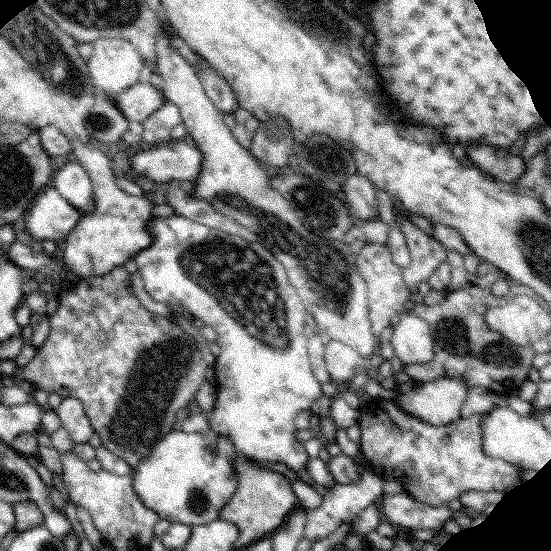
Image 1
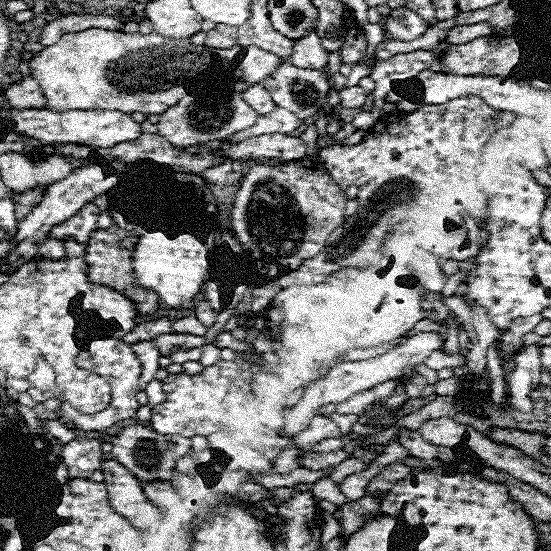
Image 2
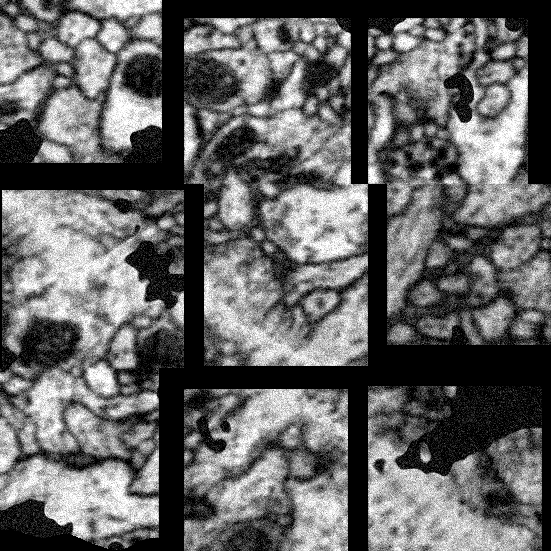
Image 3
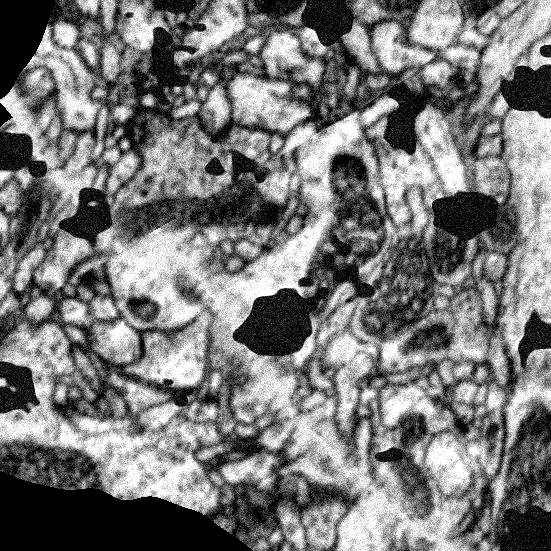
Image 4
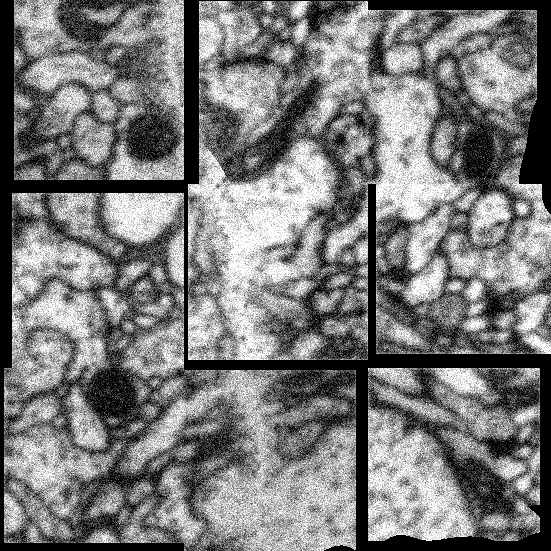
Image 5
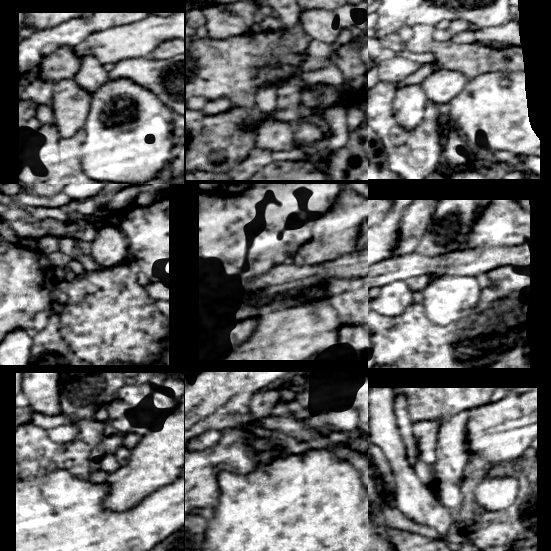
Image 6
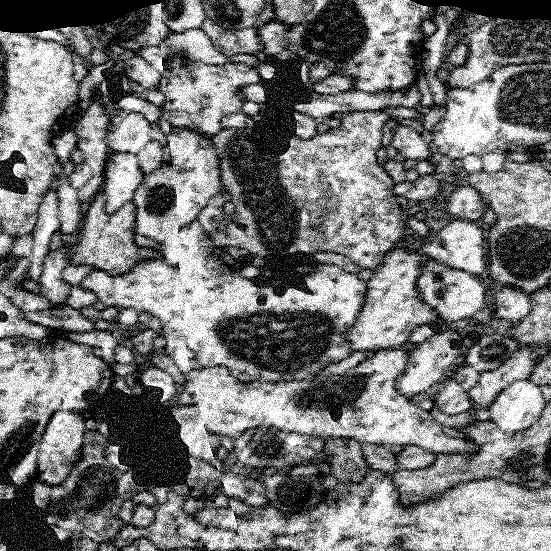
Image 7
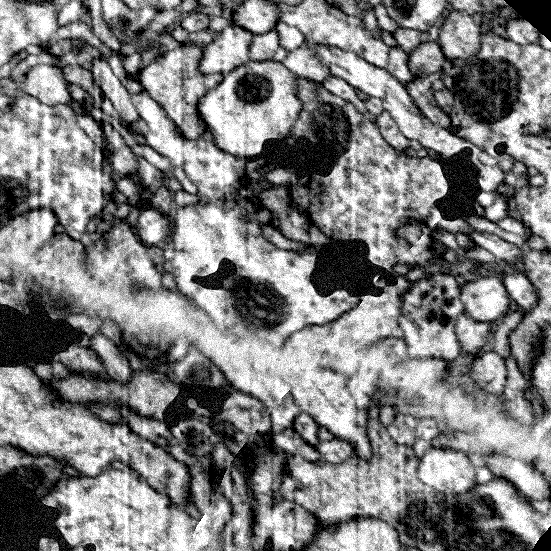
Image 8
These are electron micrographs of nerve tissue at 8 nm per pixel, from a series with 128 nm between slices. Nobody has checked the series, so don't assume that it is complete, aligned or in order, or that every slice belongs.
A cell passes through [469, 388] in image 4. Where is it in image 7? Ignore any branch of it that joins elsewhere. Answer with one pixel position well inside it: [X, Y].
[143, 517]

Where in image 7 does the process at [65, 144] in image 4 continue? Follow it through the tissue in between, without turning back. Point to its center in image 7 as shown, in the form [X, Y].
[318, 72]

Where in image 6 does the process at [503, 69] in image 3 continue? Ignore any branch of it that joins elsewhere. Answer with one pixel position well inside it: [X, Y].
[399, 68]

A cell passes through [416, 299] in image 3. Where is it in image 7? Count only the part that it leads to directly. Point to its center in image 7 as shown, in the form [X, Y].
[378, 457]

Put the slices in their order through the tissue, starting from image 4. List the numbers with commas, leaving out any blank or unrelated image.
4, 1, 7, 8, 6, 3, 5, 2

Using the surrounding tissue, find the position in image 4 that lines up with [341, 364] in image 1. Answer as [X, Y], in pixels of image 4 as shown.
[331, 352]

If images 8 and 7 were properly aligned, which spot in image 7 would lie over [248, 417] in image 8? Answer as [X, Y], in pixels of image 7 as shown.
[321, 443]

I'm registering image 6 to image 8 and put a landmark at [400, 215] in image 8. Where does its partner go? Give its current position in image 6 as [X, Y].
[294, 83]

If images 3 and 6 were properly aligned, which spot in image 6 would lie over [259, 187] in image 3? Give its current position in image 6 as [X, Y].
[135, 216]

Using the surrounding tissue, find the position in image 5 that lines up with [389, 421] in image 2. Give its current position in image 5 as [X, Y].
[332, 351]

